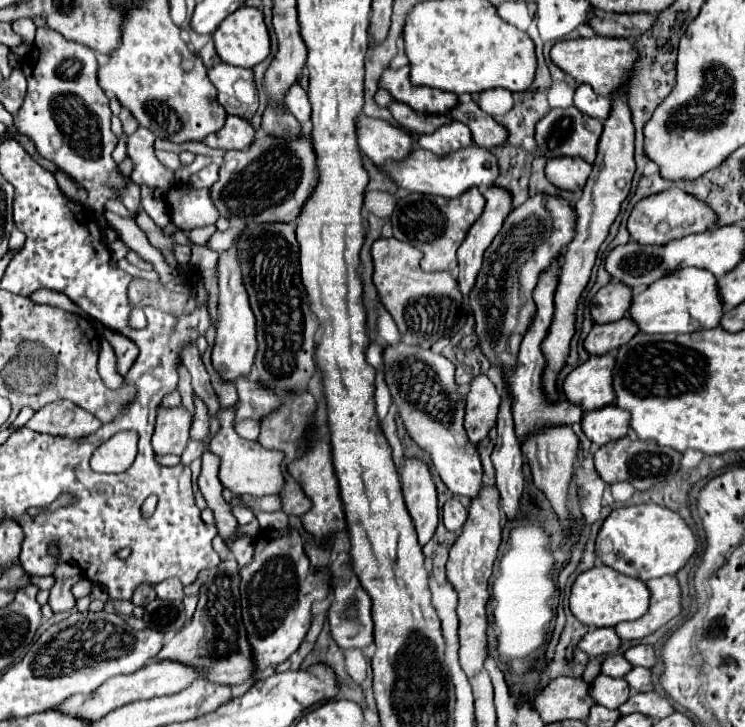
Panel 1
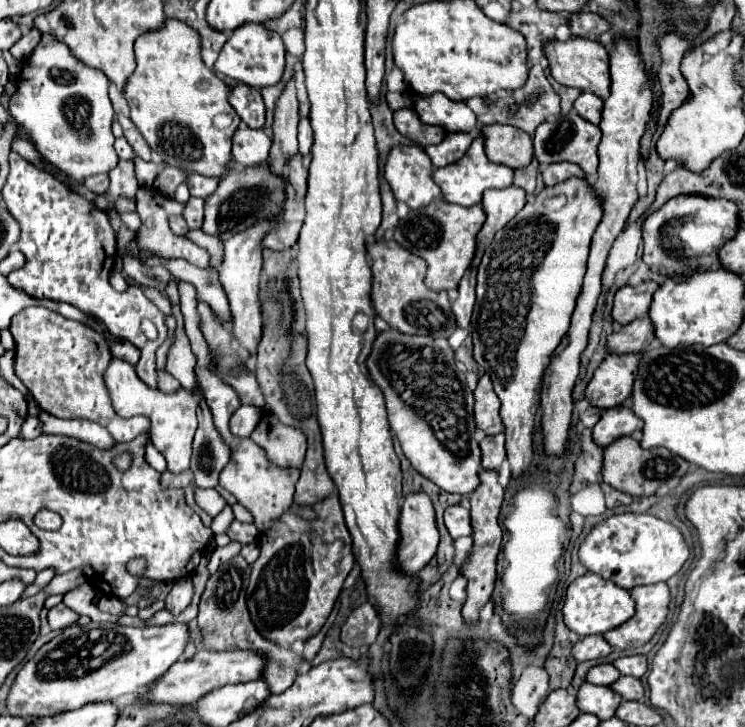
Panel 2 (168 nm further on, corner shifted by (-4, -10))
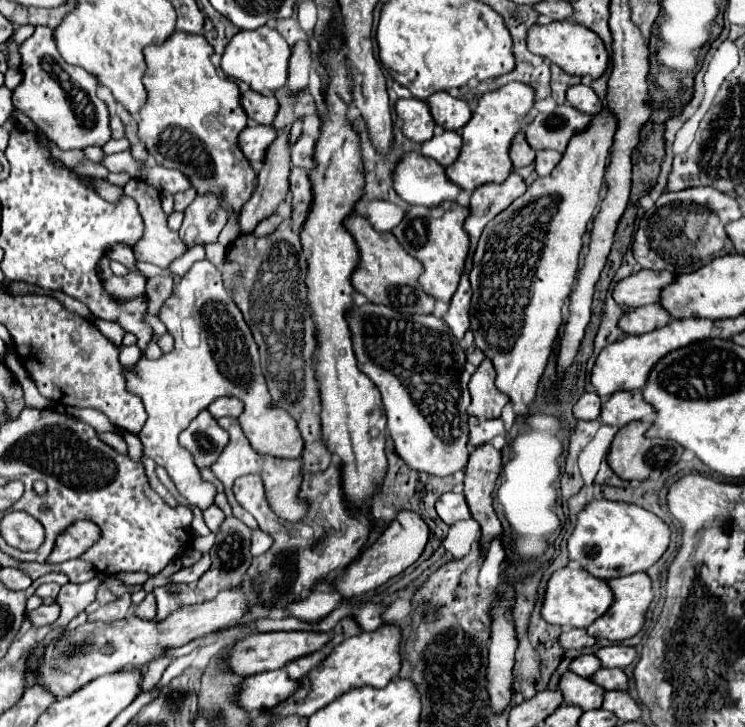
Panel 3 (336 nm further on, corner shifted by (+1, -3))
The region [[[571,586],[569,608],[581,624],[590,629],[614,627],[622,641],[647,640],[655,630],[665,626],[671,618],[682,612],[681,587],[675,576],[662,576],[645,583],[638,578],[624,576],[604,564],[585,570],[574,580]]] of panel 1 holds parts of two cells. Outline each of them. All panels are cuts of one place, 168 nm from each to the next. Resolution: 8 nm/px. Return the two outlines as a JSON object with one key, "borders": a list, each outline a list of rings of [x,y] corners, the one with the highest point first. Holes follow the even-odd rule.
{"borders":[[[[604,564],[585,570],[574,580],[571,586],[569,608],[581,624],[590,629],[614,627],[623,621],[639,619],[649,609],[650,593],[647,585],[638,578],[624,576]]],[[[662,576],[646,580],[649,589],[649,609],[643,616],[633,621],[623,621],[614,626],[615,633],[622,641],[647,640],[655,630],[665,626],[671,618],[682,612],[681,587],[675,576]]]]}

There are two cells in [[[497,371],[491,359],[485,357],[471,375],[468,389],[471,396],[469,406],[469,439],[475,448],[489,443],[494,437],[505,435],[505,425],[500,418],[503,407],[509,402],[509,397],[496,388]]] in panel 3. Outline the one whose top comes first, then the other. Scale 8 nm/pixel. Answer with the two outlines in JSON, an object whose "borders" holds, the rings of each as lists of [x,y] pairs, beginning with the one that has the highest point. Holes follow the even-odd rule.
{"borders":[[[[485,357],[468,382],[471,396],[471,405],[467,409],[469,416],[500,418],[503,407],[509,402],[509,397],[496,388],[496,376],[497,371],[491,359]]],[[[469,416],[468,421],[470,445],[475,448],[489,443],[494,437],[505,435],[505,425],[501,418],[486,419],[478,416]]]]}

